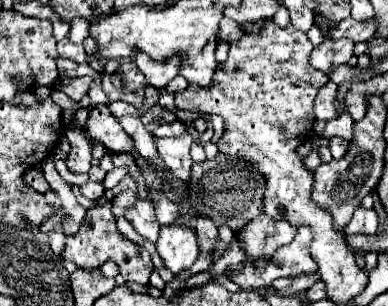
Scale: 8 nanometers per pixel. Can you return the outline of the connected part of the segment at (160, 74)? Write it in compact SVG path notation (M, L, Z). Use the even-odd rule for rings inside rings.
M138 53L136 65L140 73L144 73L148 83L156 89L166 87L180 73L180 57L168 57L168 63L162 63L162 61L152 61L146 53Z

